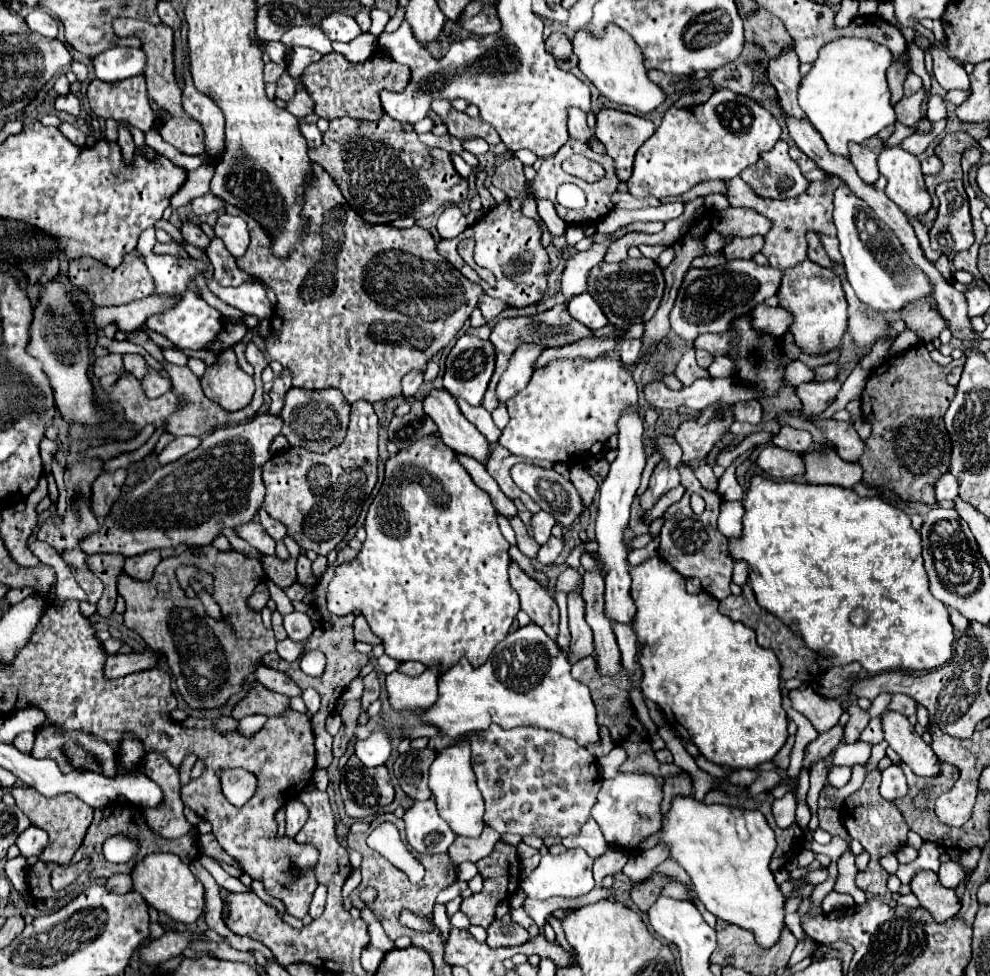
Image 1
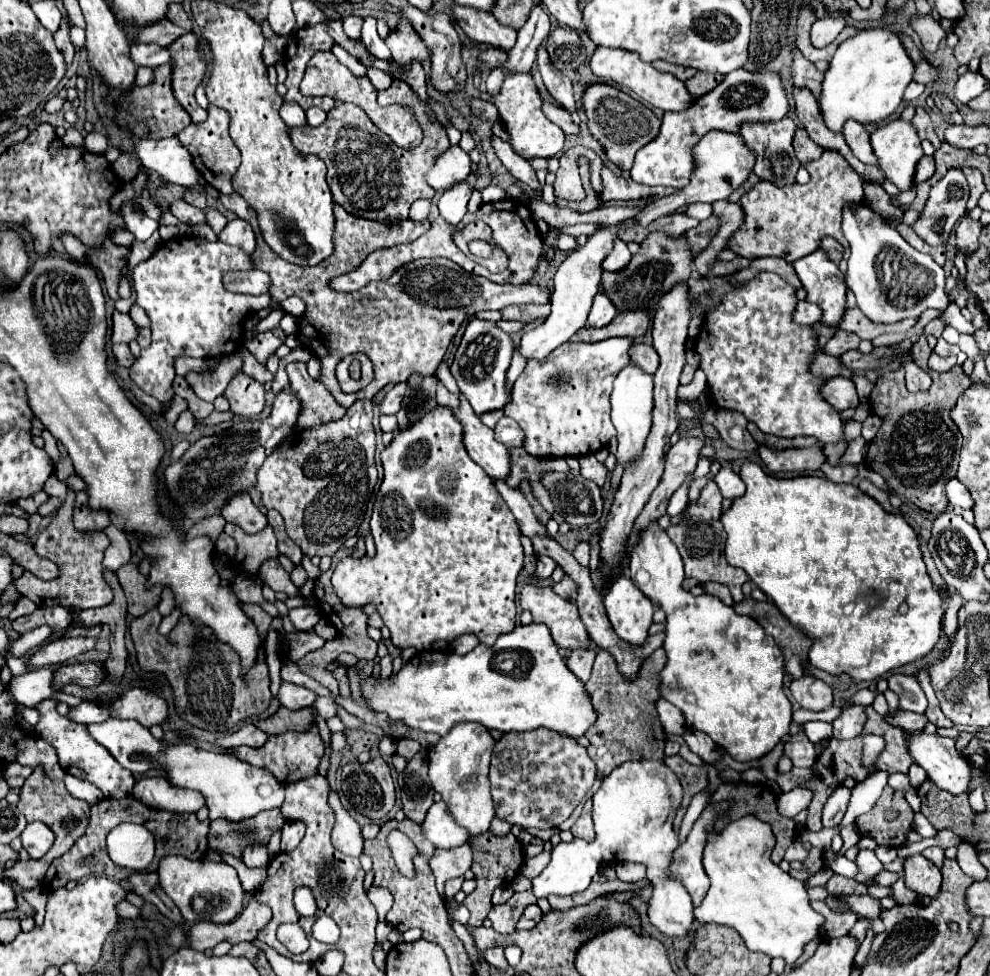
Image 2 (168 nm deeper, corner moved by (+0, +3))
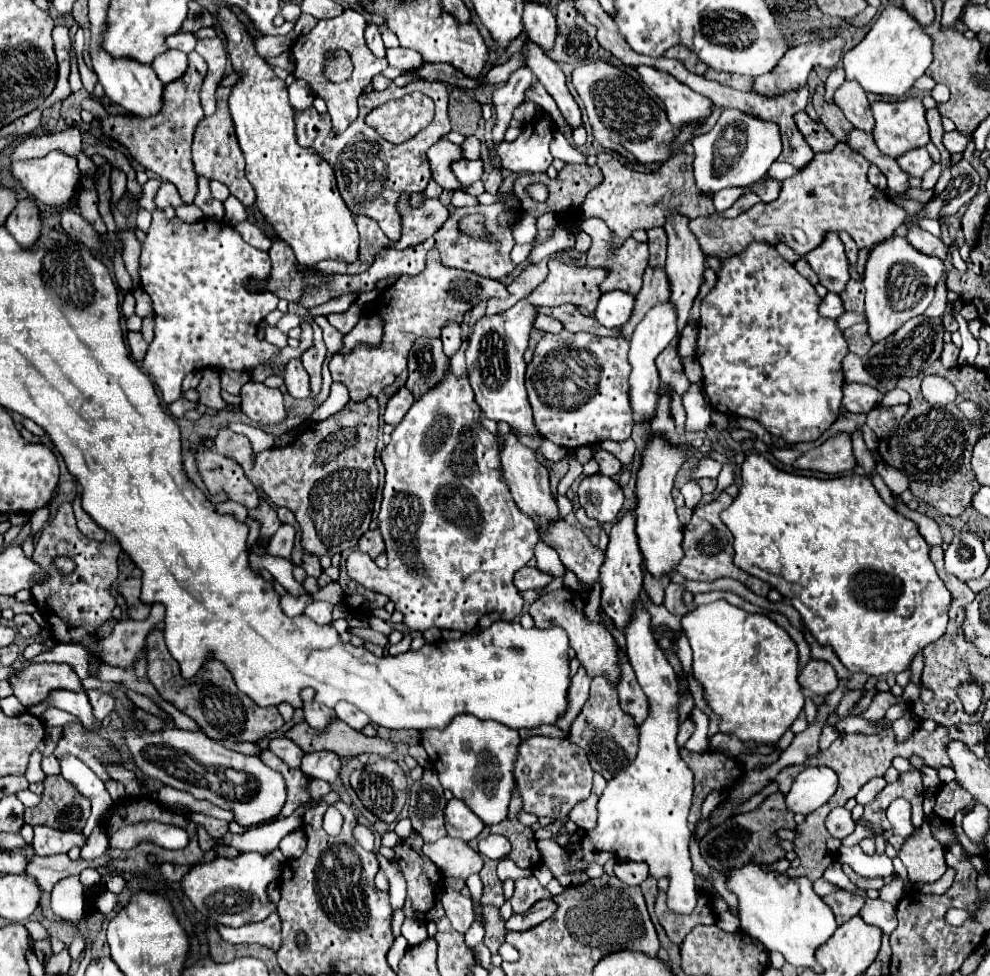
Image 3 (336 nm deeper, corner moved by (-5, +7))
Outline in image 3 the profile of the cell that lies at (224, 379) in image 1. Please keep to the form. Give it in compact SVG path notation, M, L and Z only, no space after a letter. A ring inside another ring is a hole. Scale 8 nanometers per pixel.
M248 381L242 387L240 411L256 423L280 423L286 417L280 389L270 389L264 383Z

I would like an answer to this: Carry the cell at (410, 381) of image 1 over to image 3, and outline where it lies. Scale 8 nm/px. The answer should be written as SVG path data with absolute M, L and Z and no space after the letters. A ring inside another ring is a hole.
M400 387L388 399L388 405L386 405L386 411L384 411L384 421L392 423L392 425L398 425L402 421L402 417L406 415L406 411L412 407L412 403L414 403L412 393L406 387Z

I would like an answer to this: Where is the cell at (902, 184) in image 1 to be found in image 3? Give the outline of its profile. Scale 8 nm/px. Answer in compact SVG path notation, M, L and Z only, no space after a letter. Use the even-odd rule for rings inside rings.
M908 97L904 101L894 101L894 103L886 103L886 101L876 101L872 105L872 113L876 119L876 127L874 127L874 141L878 145L878 149L882 153L886 153L892 159L902 157L902 153L908 153L910 149L918 149L924 147L930 137L928 137L928 123L924 119L926 109L922 107L920 99Z

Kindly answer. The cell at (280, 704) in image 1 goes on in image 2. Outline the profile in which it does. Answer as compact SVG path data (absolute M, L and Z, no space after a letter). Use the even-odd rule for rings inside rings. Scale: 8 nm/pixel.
M281 707L277 711L277 715L273 715L267 721L259 721L255 723L261 731L265 731L267 735L281 735L287 731L297 731L297 733L305 733L313 727L315 717L311 713L311 709L299 709L299 711L289 711L285 707Z

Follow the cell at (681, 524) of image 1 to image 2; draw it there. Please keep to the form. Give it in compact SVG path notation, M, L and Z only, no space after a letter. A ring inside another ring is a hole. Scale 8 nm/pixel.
M709 481L705 485L705 489L701 491L701 497L697 503L691 503L685 511L685 517L681 519L681 523L671 525L667 529L669 537L673 539L673 543L677 545L683 563L685 563L685 577L693 577L701 583L705 581L717 581L723 583L731 589L735 603L743 601L743 583L749 581L749 577L743 573L743 569L731 567L723 555L723 525L719 521L721 517L721 491L717 487L715 481Z

